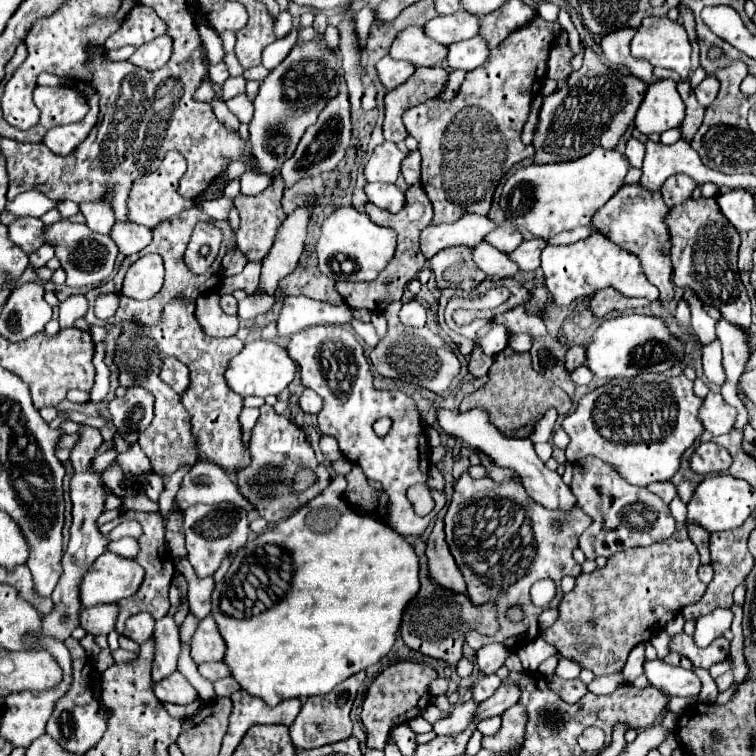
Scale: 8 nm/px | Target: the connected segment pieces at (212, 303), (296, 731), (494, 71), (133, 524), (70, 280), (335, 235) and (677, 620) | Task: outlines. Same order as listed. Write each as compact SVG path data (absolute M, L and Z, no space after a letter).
M206 294L196 300L196 320L212 338L230 338L238 332L238 316L228 316L218 304L220 294Z
M358 672L354 676L350 676L348 680L344 680L342 684L338 684L332 692L328 692L326 696L310 696L302 708L300 714L296 716L294 724L290 726L290 736L296 748L318 748L324 744L332 744L332 742L340 742L350 738L352 734L352 720L350 720L350 710L352 710L352 702L356 698L356 692L360 688L360 684L364 682L366 672Z
M538 16L494 48L486 64L468 72L454 100L430 98L404 112L408 134L420 142L422 188L434 208L434 226L456 222L470 212L486 216L500 178L514 164L534 156L534 146L526 146L520 136L530 102L544 84L550 42L558 30L558 22L550 24Z
M124 520L122 524L118 524L118 526L108 534L110 540L120 540L120 538L124 538L124 536L140 538L140 536L142 536L142 526L140 526L136 520Z
M62 220L54 226L46 226L46 244L52 244L56 248L56 258L60 260L62 268L66 270L66 284L72 288L94 286L94 284L106 280L112 274L114 262L118 256L118 248L110 236L96 234L86 224L72 224L68 220Z
M338 208L322 224L322 234L320 234L320 240L316 246L320 272L330 276L332 260L338 254L344 254L348 260L354 262L354 272L346 276L348 280L356 280L356 282L376 280L380 276L380 272L386 268L386 264L392 260L392 256L396 252L396 240L398 240L398 234L392 228L374 224L366 214L358 212L356 208Z
M676 614L666 626L664 626L664 630L670 634L670 636L676 636L676 634L680 634L682 630L684 630L684 616L682 614Z

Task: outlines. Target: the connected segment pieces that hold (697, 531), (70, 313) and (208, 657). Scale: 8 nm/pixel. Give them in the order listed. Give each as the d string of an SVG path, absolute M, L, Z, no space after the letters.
M688 524L688 534L700 552L700 562L708 564L710 562L710 554L708 554L708 536L710 534L704 528L698 528L696 524Z
M82 292L78 294L70 294L62 304L60 304L60 326L68 328L72 326L78 318L82 318L88 310L88 300Z
M208 616L198 624L196 634L192 636L192 660L196 664L222 660L226 652L224 644L226 642L222 640L222 636L218 636L218 626L214 624L214 618Z

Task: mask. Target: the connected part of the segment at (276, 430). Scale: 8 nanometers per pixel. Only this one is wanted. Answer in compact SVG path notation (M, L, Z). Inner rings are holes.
M264 404L260 408L260 418L258 418L256 426L252 428L252 438L248 444L250 444L250 452L252 452L252 464L246 468L246 472L240 470L240 474L236 476L236 484L238 484L240 492L254 504L256 512L262 518L266 518L270 524L276 524L276 522L288 518L294 510L298 510L302 506L300 496L294 496L288 492L288 484L292 482L292 476L298 468L308 466L308 468L316 470L316 474L318 474L318 482L314 484L314 488L310 488L310 498L316 498L322 490L328 488L328 484L330 484L328 468L324 464L316 462L314 450L312 450L310 442L306 440L304 430L300 430L286 416L274 412L272 406Z

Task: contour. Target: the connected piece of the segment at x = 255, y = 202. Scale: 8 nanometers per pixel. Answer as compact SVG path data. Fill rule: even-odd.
M274 176L270 186L256 196L237 197L234 206L239 211L240 226L236 232L236 242L240 250L244 253L246 260L264 260L266 252L270 252L270 246L276 240L278 228L282 226L282 220L286 220L286 214L282 212L280 200L282 200L282 190L284 182L280 176Z

